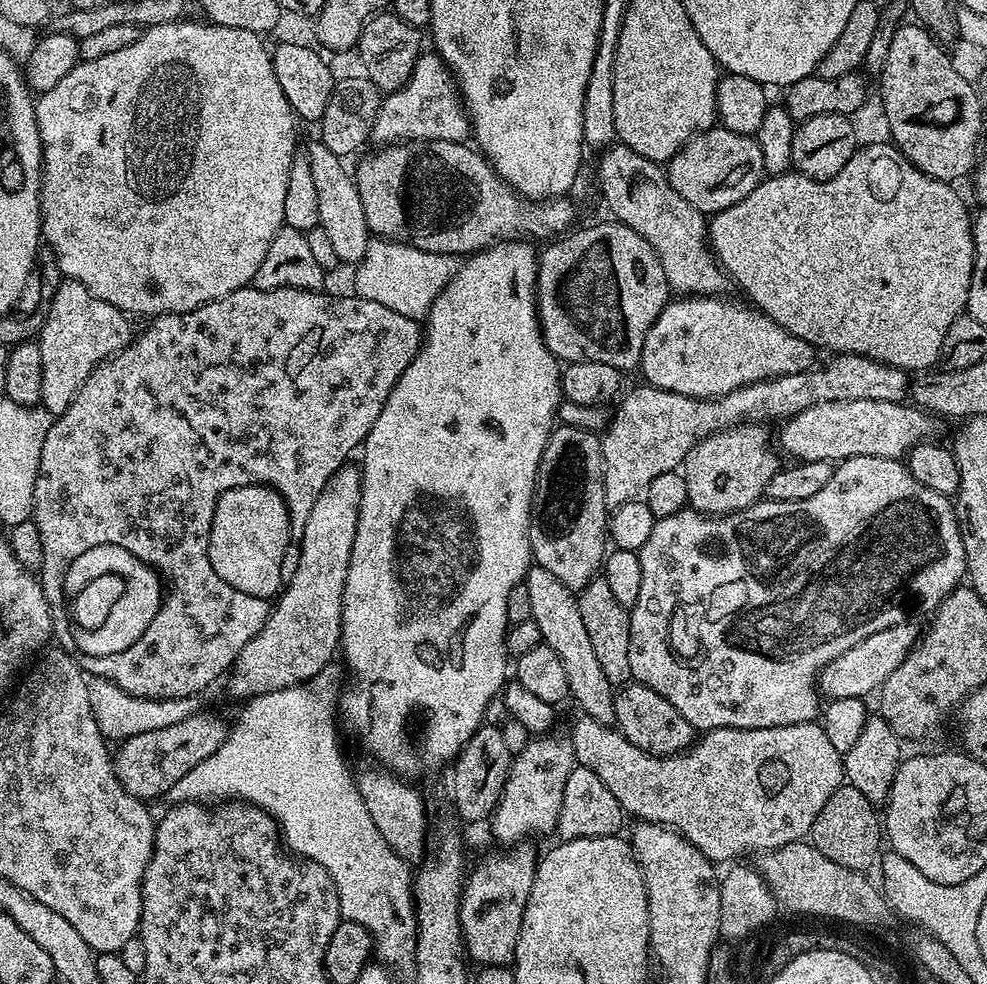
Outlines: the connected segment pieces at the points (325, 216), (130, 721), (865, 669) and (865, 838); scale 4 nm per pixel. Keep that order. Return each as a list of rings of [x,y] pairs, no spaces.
[[[313,142],[306,149],[308,165],[314,173],[314,182],[318,193],[318,218],[320,227],[326,230],[330,243],[334,246],[334,254],[338,254],[340,264],[355,266],[366,254],[370,243],[370,233],[366,222],[366,213],[362,210],[362,198],[358,195],[358,186],[350,168],[338,154],[326,150],[326,146]]]
[[[93,679],[88,685],[90,690],[90,706],[94,710],[94,718],[98,722],[98,730],[112,742],[125,740],[134,734],[146,734],[146,730],[162,730],[162,726],[174,726],[194,713],[201,711],[200,696],[183,696],[182,698],[138,698],[134,694],[126,694],[114,682]]]
[[[911,622],[886,626],[886,630],[878,630],[878,634],[870,634],[870,638],[862,638],[858,646],[850,646],[846,654],[838,654],[834,663],[824,669],[819,681],[818,691],[821,697],[828,700],[838,698],[868,698],[875,693],[906,662],[906,658],[916,647],[917,640],[922,635],[921,629],[915,628]]]
[[[850,783],[841,784],[830,798],[826,798],[826,806],[818,814],[810,833],[810,843],[830,862],[838,862],[838,866],[846,866],[855,872],[864,872],[881,855],[882,820],[878,815],[877,805],[869,800]]]

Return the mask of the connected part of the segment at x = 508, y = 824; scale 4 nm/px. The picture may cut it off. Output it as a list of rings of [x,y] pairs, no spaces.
[[[540,734],[528,741],[521,753],[513,755],[512,765],[506,778],[506,786],[500,795],[498,806],[492,811],[490,825],[492,836],[500,846],[516,846],[527,836],[544,836],[556,832],[558,814],[562,810],[562,794],[566,791],[566,778],[570,778],[572,769],[577,767],[576,755],[571,739],[567,735]]]

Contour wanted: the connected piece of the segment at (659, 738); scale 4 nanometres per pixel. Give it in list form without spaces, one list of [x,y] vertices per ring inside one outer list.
[[[629,682],[616,692],[616,723],[621,736],[636,752],[649,752],[651,756],[672,756],[684,752],[694,743],[694,729],[662,694],[654,694],[650,686]]]

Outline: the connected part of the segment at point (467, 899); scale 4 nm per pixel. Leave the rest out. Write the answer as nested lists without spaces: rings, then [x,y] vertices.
[[[516,846],[511,850],[496,850],[485,860],[476,864],[476,869],[467,873],[464,890],[460,893],[460,931],[464,937],[466,952],[477,960],[480,966],[508,966],[513,963],[516,954],[516,943],[522,930],[522,914],[534,886],[538,852],[528,846]]]

